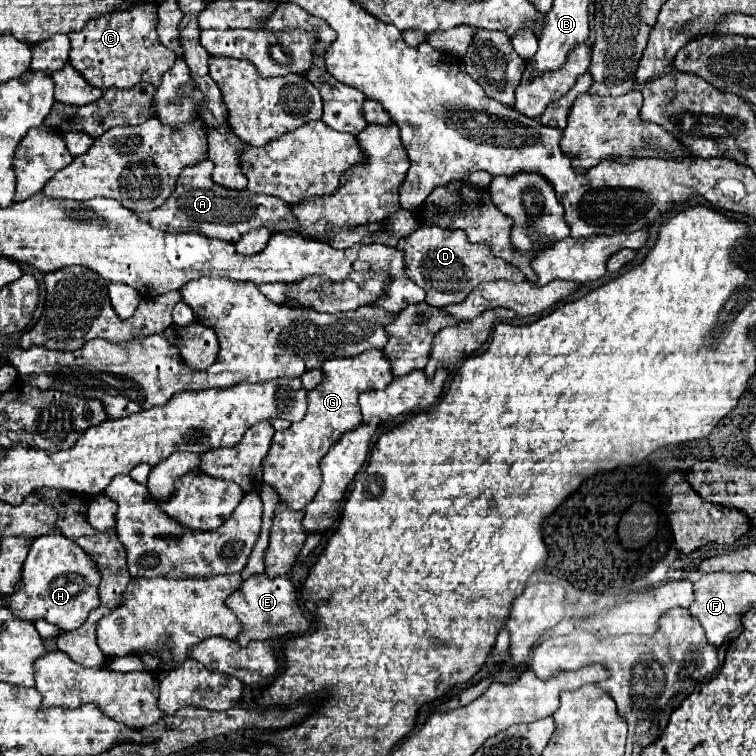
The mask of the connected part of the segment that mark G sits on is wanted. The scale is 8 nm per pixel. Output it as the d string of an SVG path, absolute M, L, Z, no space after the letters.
M365 350L351 358L331 358L323 364L323 382L307 392L307 414L301 422L291 424L287 430L279 430L273 436L267 458L263 460L263 482L271 484L283 502L293 510L303 510L317 494L321 486L319 462L327 450L339 442L339 438L361 424L361 410L357 396L373 388L385 388L393 376L383 350Z

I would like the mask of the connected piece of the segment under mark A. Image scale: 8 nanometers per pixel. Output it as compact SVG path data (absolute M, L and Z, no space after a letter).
M207 158L203 162L197 162L195 166L183 168L183 174L179 176L177 186L171 192L171 198L167 198L163 206L157 206L155 210L151 210L147 214L147 222L157 230L199 232L227 242L237 242L247 230L259 228L259 226L265 226L271 232L297 230L287 202L275 196L249 194L247 190L241 190L241 192L227 190L211 180L211 170L213 170L213 162Z

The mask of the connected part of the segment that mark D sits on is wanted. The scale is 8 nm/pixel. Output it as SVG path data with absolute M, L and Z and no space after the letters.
M421 224L415 230L415 234L411 234L411 238L403 238L403 242L399 242L397 248L405 252L407 276L411 276L411 280L415 280L415 284L427 292L425 302L429 306L441 308L445 304L461 302L477 284L487 280L525 280L519 268L507 264L501 258L495 258L489 246L467 242L467 234L463 234L463 230L443 230L441 226Z

